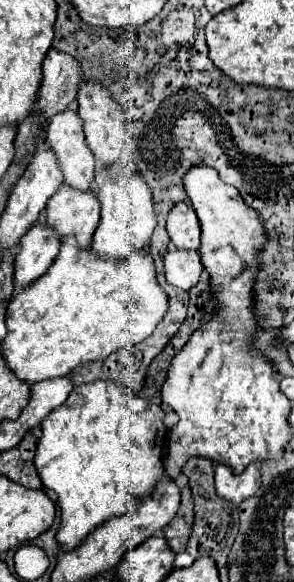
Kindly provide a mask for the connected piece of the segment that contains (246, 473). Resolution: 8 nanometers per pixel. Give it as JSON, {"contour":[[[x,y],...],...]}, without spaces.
{"contour":[[[216,465],[216,493],[234,505],[240,505],[260,487],[258,465],[248,465],[242,473],[234,473],[228,465]]]}

